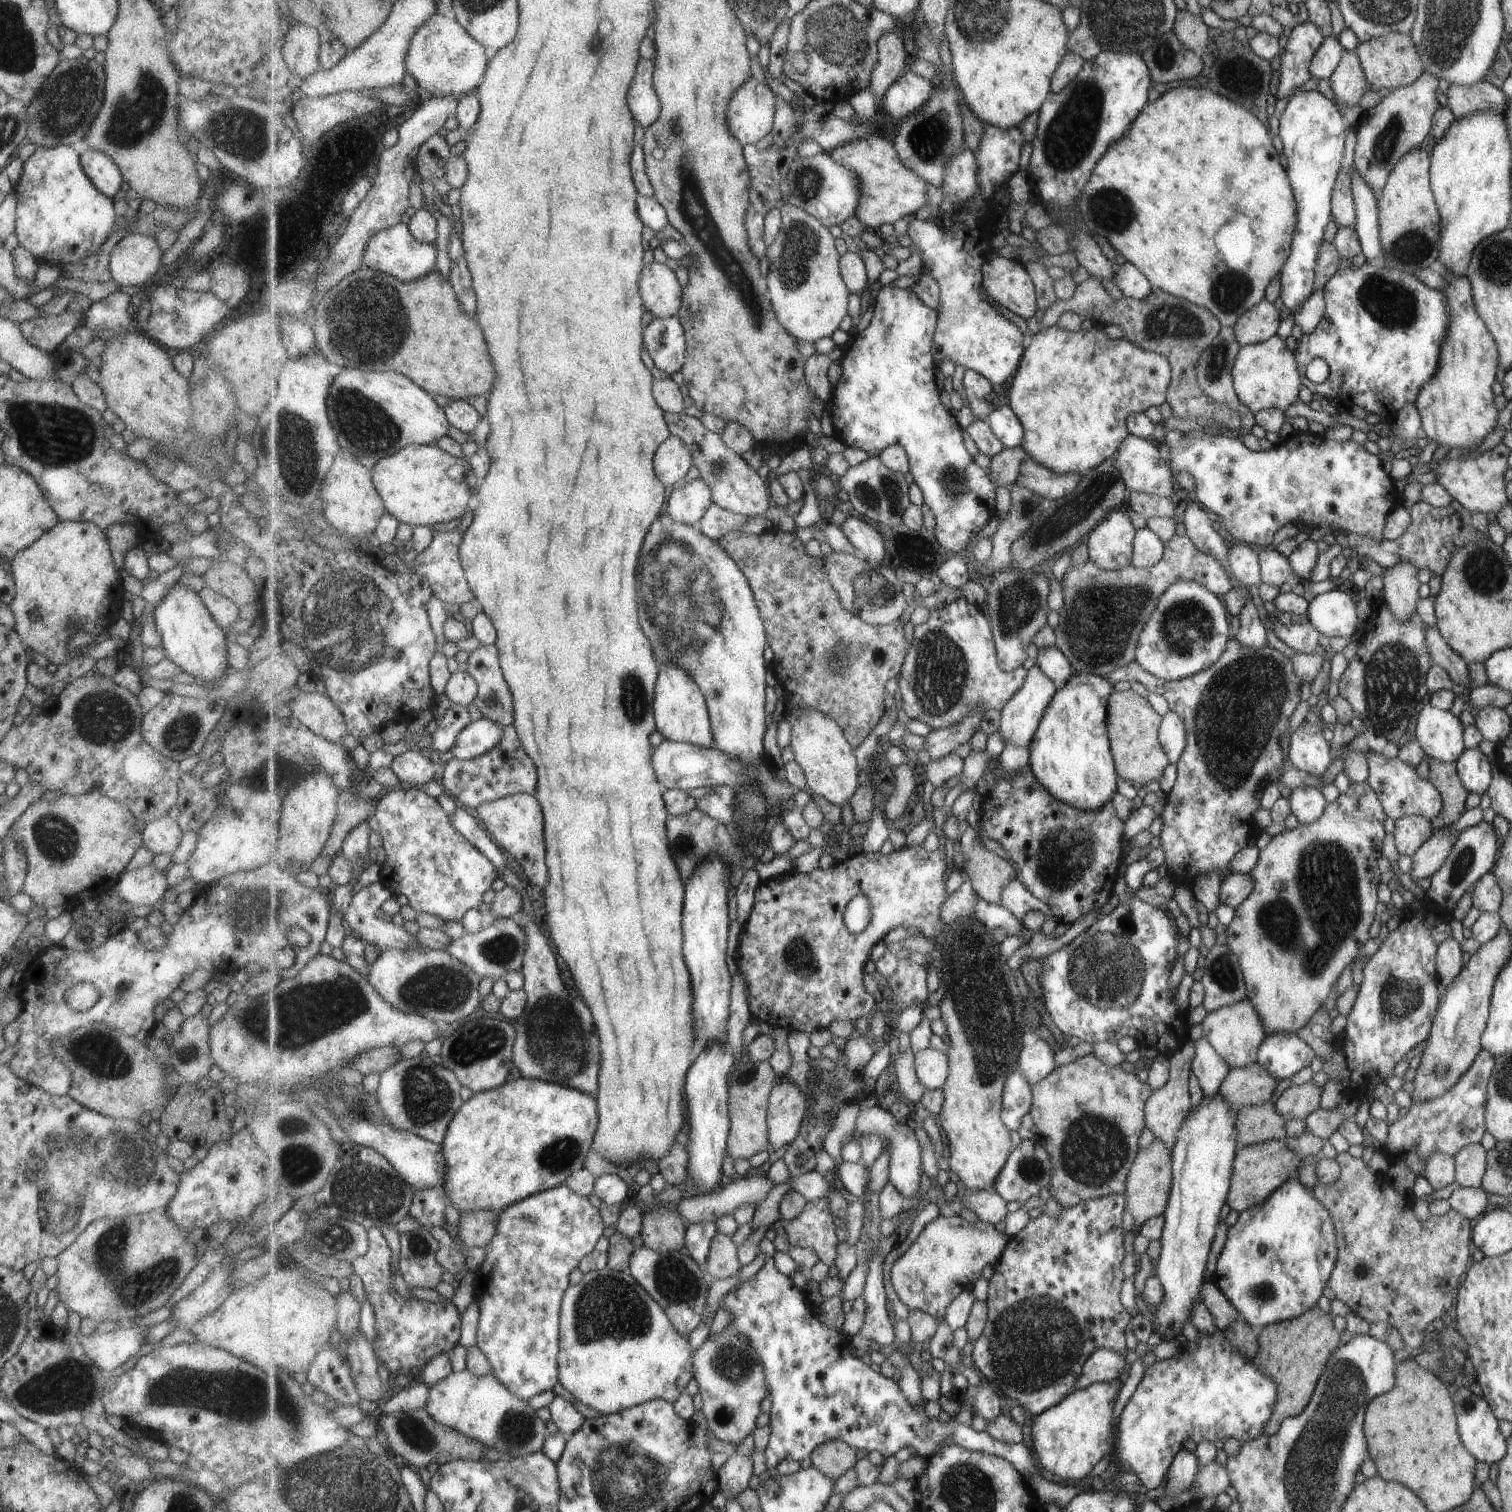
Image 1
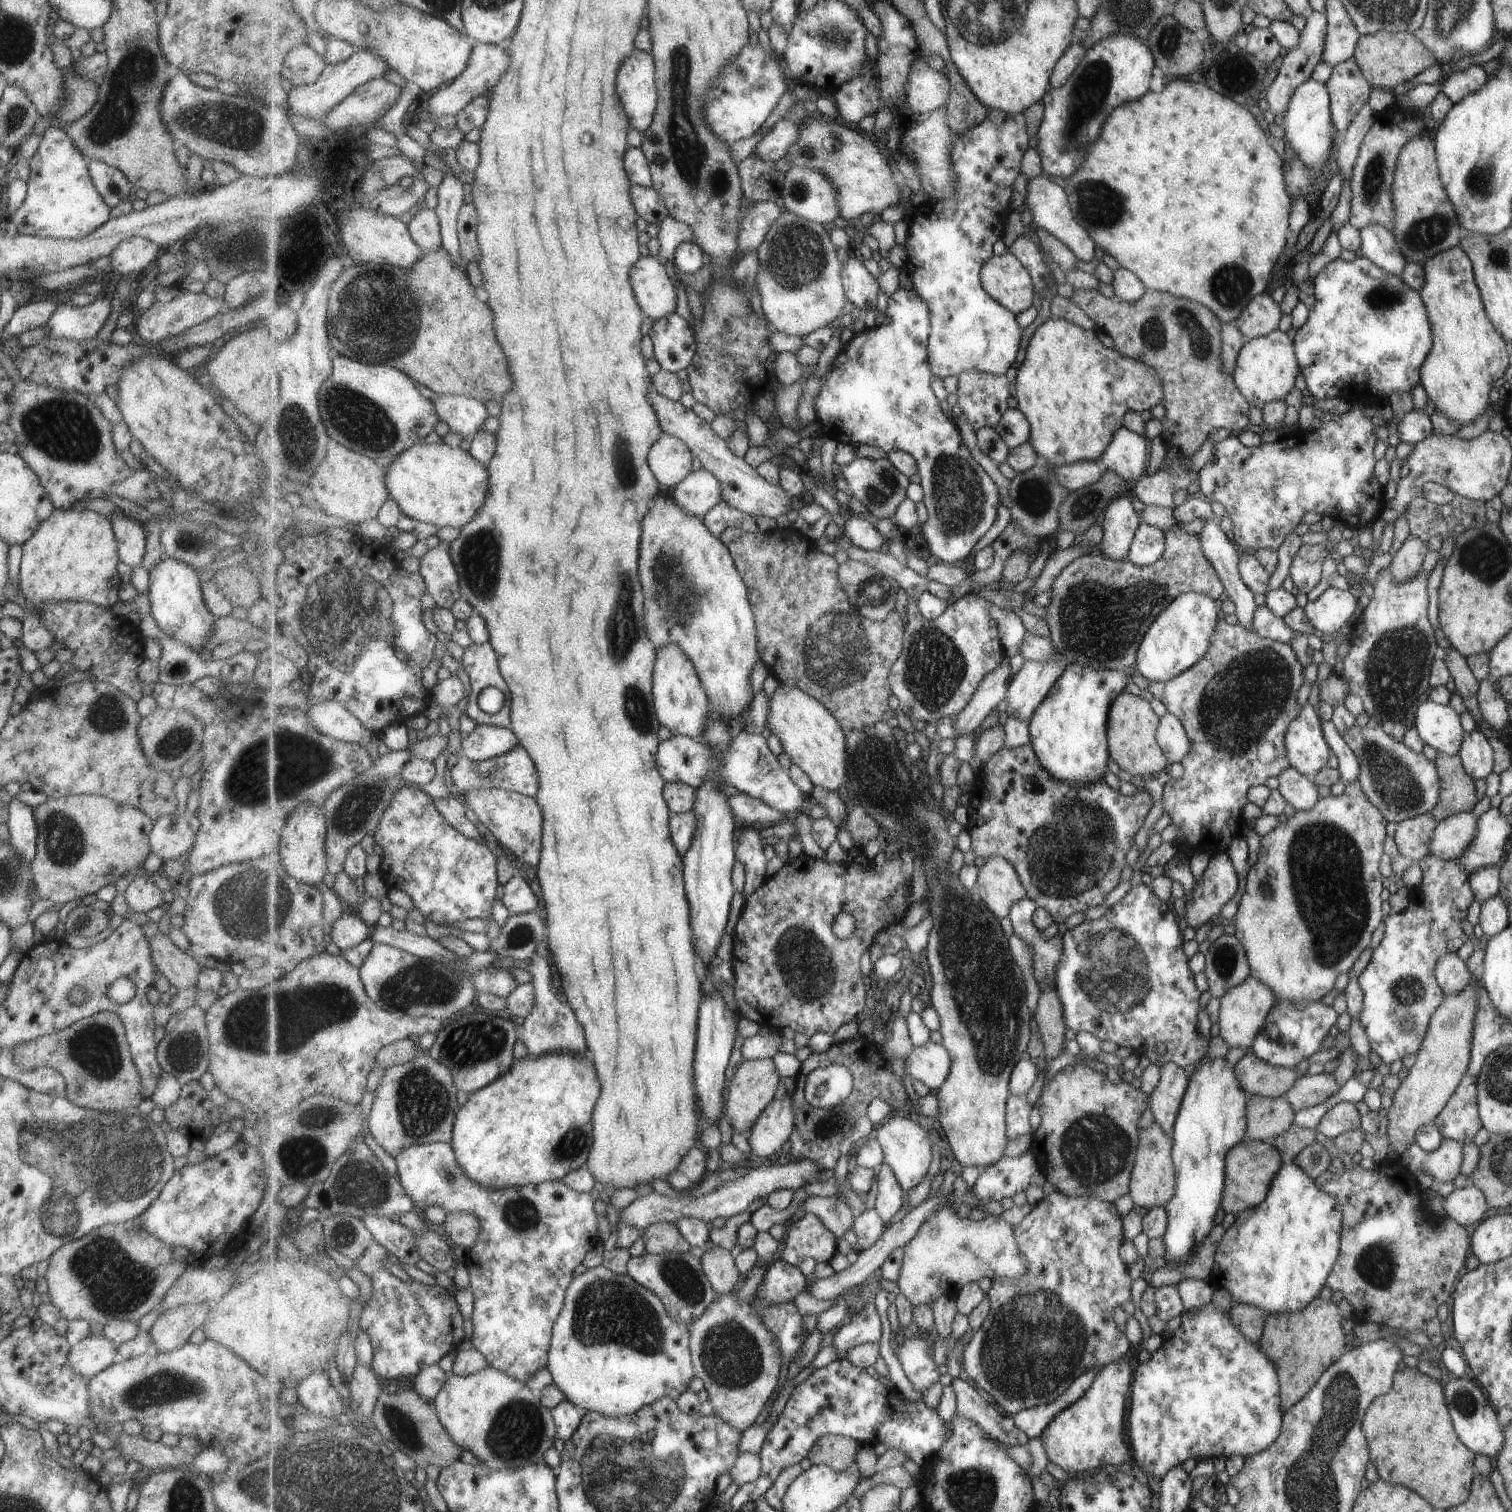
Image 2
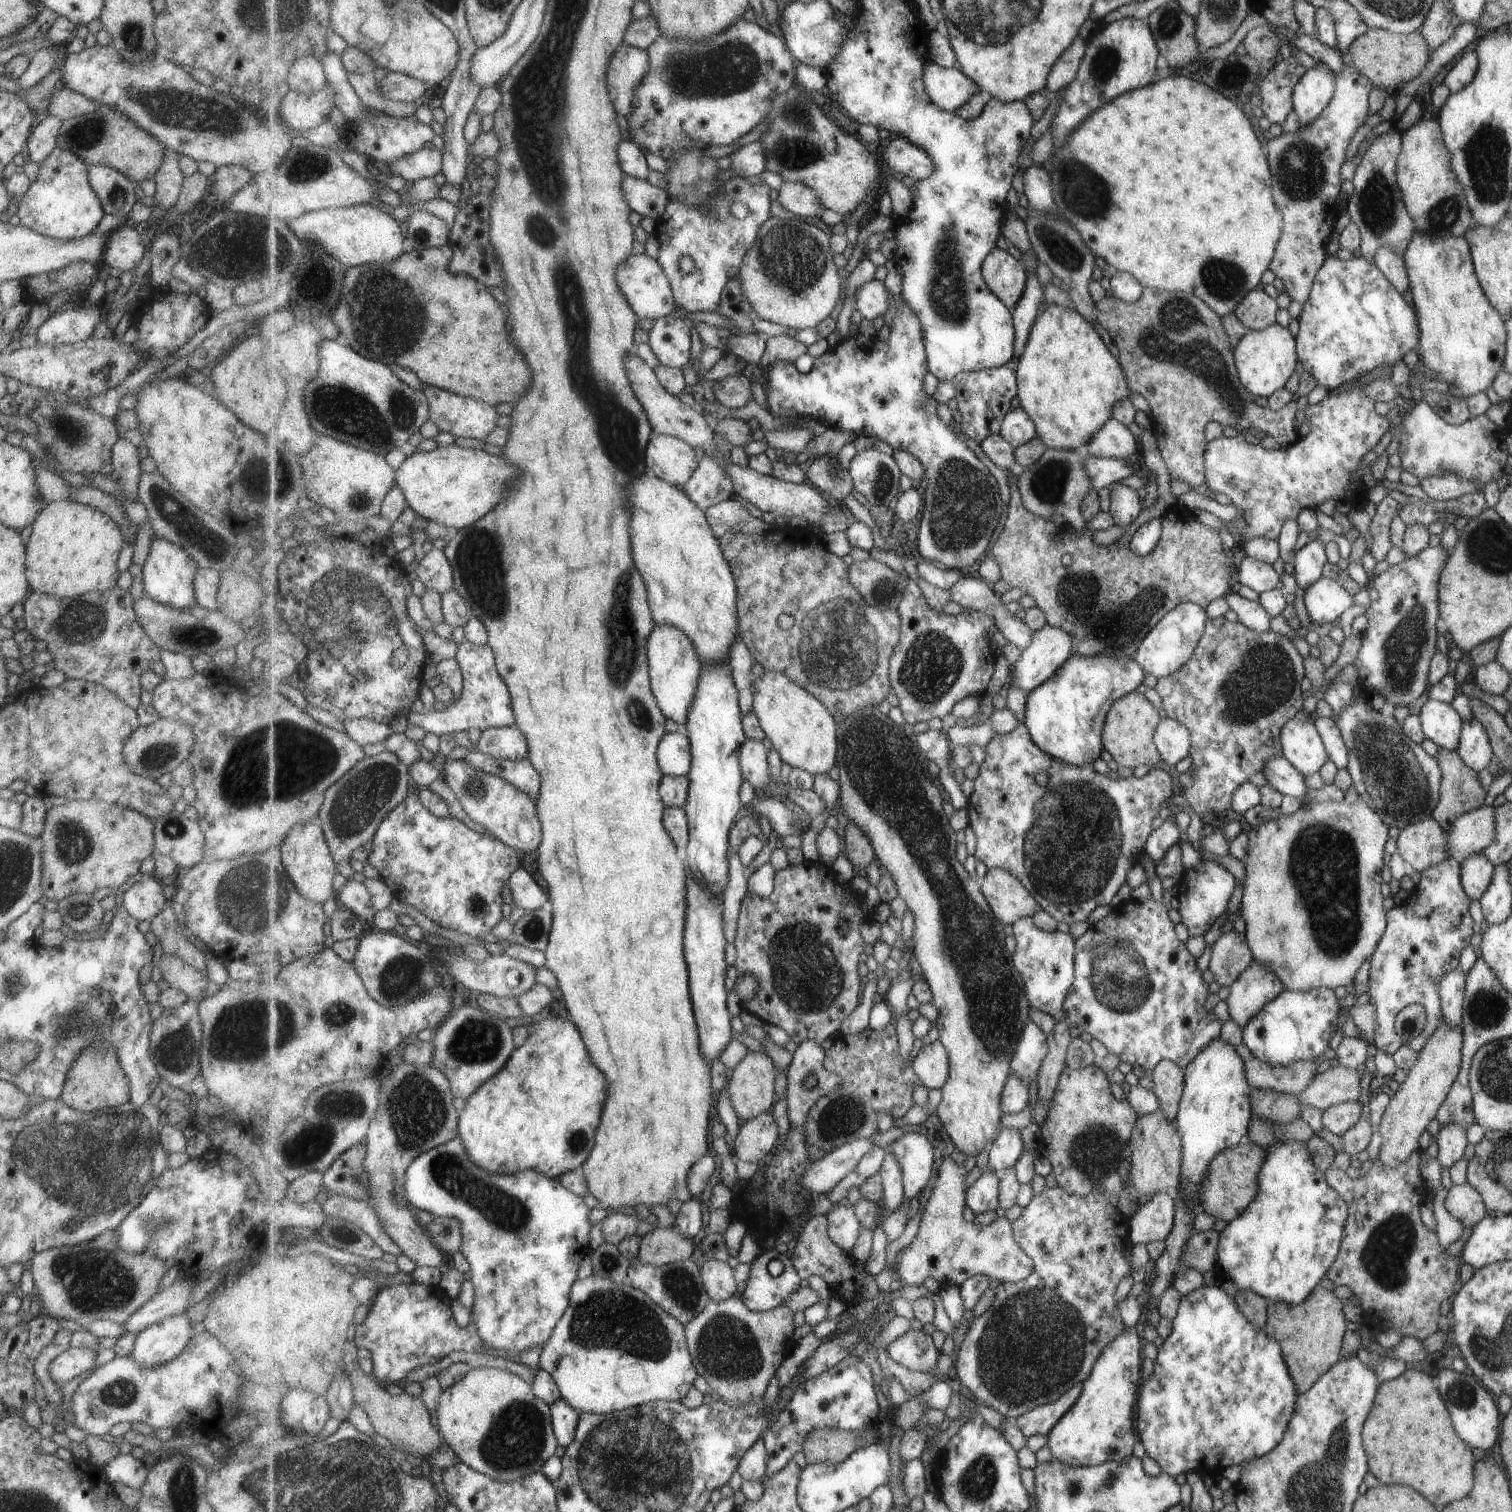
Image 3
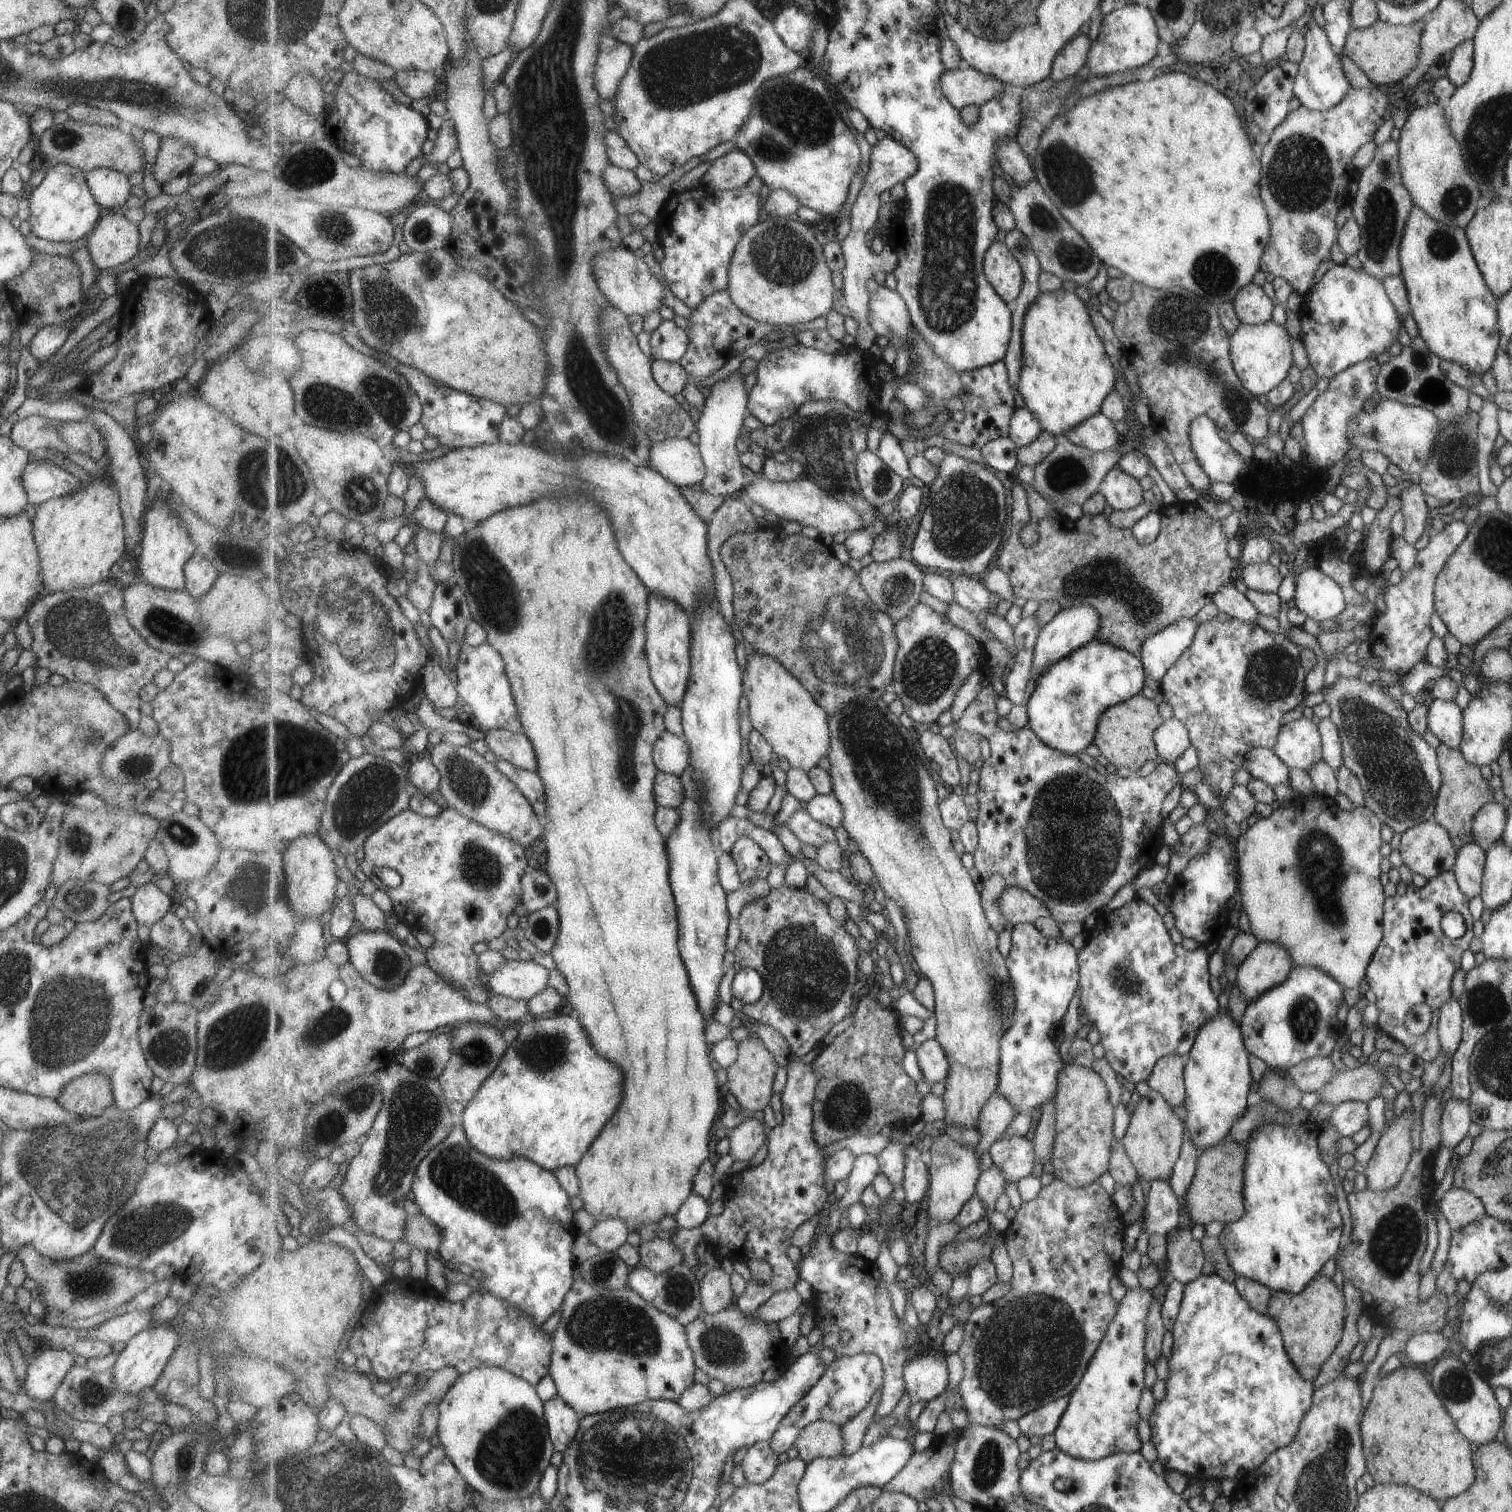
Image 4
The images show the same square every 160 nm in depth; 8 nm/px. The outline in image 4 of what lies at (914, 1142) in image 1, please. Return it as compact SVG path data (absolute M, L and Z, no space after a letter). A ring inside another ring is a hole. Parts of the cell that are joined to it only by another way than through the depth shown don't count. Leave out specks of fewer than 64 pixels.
M909 1146L906 1152L906 1169L904 1176L905 1200L921 1202L930 1192L932 1176L930 1168L921 1160L921 1152Z

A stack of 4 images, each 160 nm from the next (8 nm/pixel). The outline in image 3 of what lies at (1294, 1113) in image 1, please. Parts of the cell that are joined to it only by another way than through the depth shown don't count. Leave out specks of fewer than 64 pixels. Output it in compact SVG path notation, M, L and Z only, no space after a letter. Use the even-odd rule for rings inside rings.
M1337 1065L1315 1074L1310 1084L1296 1097L1301 1106L1309 1105L1324 1111L1331 1105L1357 1101L1360 1093L1359 1080L1356 1069Z

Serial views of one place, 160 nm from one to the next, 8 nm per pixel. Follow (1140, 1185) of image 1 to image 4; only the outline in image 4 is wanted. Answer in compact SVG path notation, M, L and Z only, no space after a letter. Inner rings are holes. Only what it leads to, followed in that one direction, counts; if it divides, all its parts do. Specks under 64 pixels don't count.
M1150 1090L1146 1096L1140 1097L1129 1117L1125 1134L1120 1141L1130 1158L1140 1180L1168 1180L1173 1172L1175 1161L1181 1152L1183 1142L1183 1124L1171 1112L1168 1103L1158 1091Z

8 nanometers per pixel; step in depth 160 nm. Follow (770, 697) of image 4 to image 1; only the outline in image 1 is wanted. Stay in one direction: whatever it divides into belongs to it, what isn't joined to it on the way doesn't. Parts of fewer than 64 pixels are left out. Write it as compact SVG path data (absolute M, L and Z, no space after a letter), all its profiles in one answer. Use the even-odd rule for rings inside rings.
M790 710L789 722L793 726L791 748L796 762L803 768L808 792L812 796L823 796L835 806L841 808L844 804L851 804L853 796L861 786L859 762L854 752L854 747L846 738L843 728L829 716L821 714L819 710Z

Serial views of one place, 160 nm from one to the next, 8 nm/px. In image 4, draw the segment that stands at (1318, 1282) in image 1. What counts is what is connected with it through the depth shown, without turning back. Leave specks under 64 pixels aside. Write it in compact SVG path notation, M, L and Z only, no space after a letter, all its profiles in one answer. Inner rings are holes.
M1267 1123L1260 1124L1257 1129L1253 1130L1249 1141L1246 1144L1246 1164L1245 1172L1243 1173L1243 1214L1237 1220L1228 1222L1222 1226L1222 1232L1219 1235L1222 1247L1226 1252L1229 1264L1235 1275L1244 1276L1251 1279L1253 1282L1261 1283L1271 1290L1283 1291L1286 1293L1298 1293L1303 1290L1303 1287L1309 1284L1310 1280L1320 1272L1321 1266L1337 1252L1337 1242L1339 1242L1339 1234L1341 1234L1341 1216L1339 1216L1339 1210L1337 1210L1337 1200L1335 1200L1335 1186L1333 1186L1333 1180L1331 1180L1331 1174L1327 1170L1327 1166L1319 1160L1319 1151L1315 1142L1317 1140L1317 1126L1315 1124L1303 1124L1299 1123L1297 1126L1281 1126L1279 1123Z

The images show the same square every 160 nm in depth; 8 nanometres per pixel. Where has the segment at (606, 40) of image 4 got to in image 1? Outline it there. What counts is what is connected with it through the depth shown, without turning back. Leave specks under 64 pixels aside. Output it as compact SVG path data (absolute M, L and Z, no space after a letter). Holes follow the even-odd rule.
M641 58L635 80L629 90L629 104L635 114L635 120L649 128L661 112L661 102L653 84L653 74L655 74L655 62Z

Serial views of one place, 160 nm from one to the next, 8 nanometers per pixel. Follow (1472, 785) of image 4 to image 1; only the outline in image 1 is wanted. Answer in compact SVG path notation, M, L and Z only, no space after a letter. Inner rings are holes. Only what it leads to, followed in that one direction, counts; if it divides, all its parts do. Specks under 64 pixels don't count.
M1429 758L1428 762L1429 779L1439 790L1442 797L1442 809L1430 822L1434 829L1454 823L1459 815L1465 811L1465 797L1469 794L1456 773L1456 764L1443 762Z

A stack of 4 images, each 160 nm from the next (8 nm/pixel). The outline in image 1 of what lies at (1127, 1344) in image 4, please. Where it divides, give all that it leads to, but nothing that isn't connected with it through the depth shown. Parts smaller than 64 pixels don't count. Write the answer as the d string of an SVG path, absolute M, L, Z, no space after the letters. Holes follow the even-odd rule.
M1111 1380L1111 1382L1099 1382L1083 1389L1075 1389L1060 1404L1033 1418L1031 1437L1043 1470L1058 1477L1063 1481L1063 1484L1076 1484L1088 1476L1087 1474L1101 1458L1107 1456L1107 1452L1111 1450L1111 1442L1113 1442L1113 1438L1111 1438L1111 1412L1113 1412L1113 1400L1119 1392L1119 1384L1121 1384L1119 1380Z

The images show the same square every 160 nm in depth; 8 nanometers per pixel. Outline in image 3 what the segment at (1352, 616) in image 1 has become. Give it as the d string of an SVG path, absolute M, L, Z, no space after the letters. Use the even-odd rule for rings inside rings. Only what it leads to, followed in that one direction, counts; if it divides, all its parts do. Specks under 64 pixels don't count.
M1321 576L1304 590L1303 600L1311 622L1322 625L1334 621L1347 610L1351 597L1337 581Z

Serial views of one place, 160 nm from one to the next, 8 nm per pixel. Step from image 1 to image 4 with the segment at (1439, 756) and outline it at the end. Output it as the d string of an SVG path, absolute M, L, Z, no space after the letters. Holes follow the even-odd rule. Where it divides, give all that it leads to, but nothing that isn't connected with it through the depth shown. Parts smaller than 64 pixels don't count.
M1433 700L1426 717L1428 729L1440 742L1457 749L1462 742L1462 710L1455 701Z

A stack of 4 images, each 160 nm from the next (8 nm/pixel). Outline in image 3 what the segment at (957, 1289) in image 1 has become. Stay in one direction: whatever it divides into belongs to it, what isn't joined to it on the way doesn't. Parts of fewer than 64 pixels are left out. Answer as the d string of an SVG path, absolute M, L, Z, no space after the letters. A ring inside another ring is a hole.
M953 1156L945 1157L939 1167L938 1178L921 1218L918 1232L910 1245L904 1248L903 1256L898 1264L896 1276L903 1285L923 1284L932 1277L939 1282L941 1289L952 1286L961 1286L966 1280L975 1275L987 1275L1001 1282L1019 1282L1034 1271L1034 1260L1021 1248L1014 1235L1014 1228L1006 1218L998 1218L988 1225L979 1225L975 1222L966 1222L963 1218L965 1208L969 1207L966 1201L970 1189L965 1184L970 1165L958 1163Z

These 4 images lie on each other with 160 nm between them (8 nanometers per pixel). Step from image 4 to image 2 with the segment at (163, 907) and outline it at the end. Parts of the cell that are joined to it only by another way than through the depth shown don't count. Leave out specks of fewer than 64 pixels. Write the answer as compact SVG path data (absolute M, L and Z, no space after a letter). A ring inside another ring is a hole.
M147 874L133 878L122 893L125 906L133 912L144 912L163 906L162 891Z

